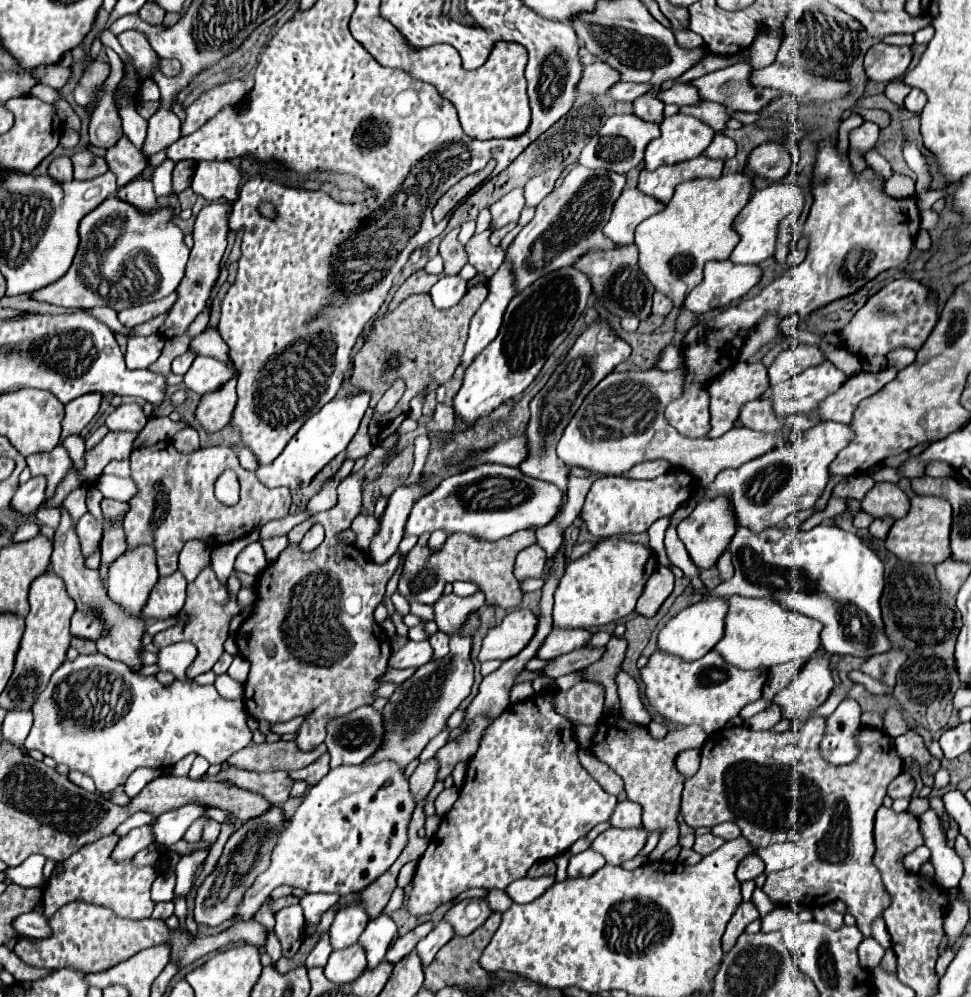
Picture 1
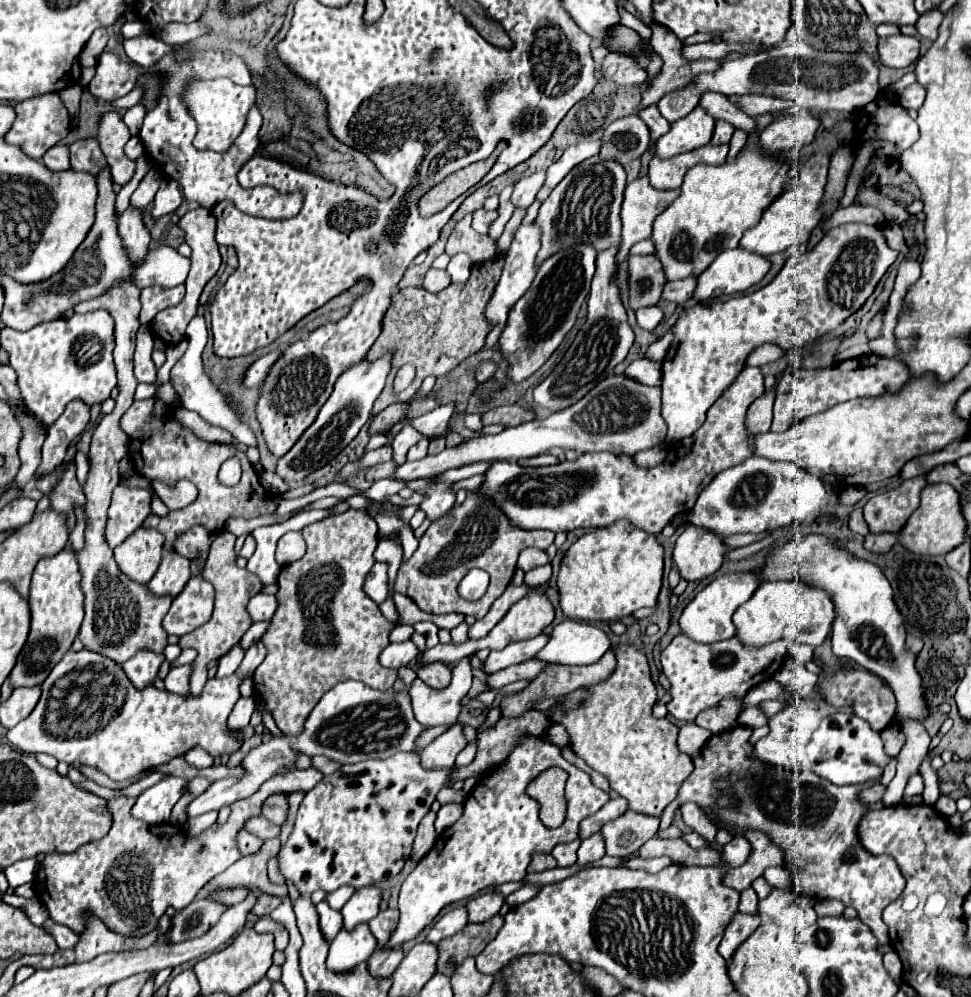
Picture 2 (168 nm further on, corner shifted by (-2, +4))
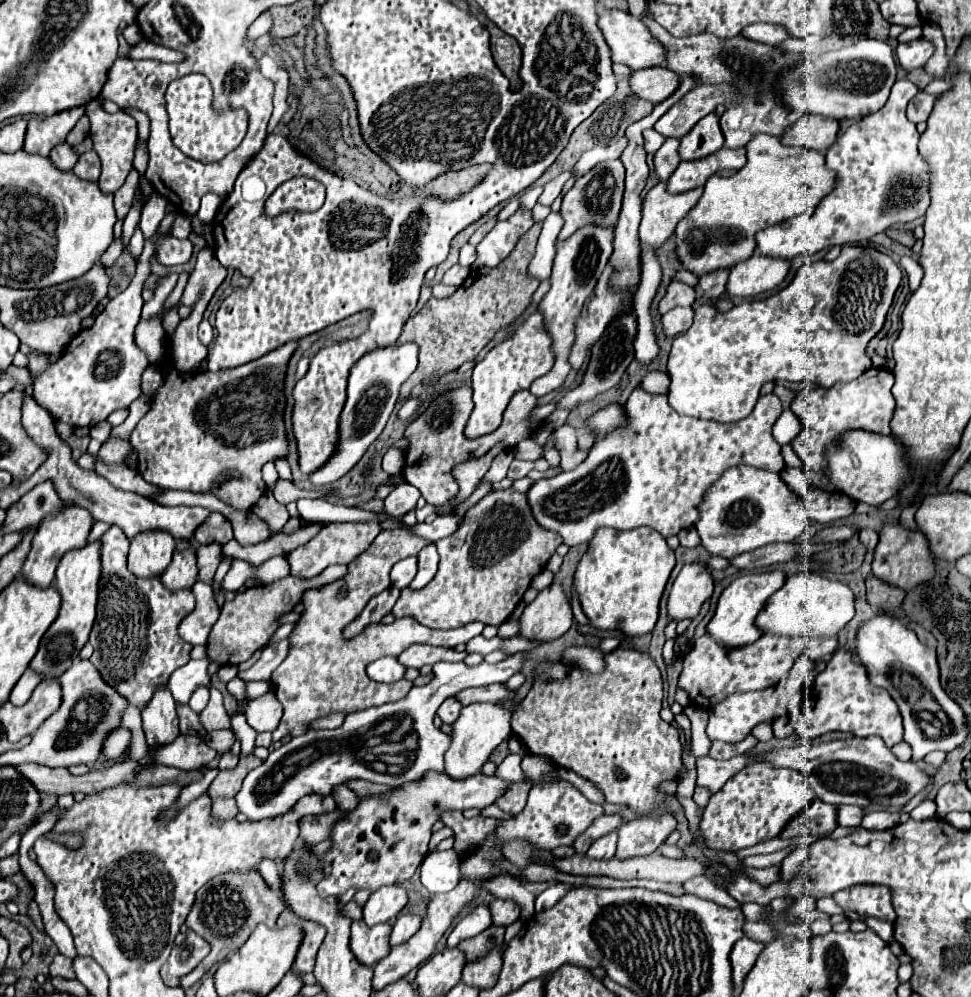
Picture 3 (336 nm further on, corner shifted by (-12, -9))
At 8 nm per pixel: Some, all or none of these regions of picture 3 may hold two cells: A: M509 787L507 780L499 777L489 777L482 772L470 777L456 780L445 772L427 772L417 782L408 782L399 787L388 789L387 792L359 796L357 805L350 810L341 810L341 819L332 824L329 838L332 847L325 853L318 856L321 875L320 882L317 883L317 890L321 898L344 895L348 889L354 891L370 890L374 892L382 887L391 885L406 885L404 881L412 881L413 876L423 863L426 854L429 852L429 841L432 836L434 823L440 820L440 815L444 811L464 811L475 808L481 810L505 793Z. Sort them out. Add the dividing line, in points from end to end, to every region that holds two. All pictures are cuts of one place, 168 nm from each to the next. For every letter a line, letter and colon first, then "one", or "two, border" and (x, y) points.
A: one

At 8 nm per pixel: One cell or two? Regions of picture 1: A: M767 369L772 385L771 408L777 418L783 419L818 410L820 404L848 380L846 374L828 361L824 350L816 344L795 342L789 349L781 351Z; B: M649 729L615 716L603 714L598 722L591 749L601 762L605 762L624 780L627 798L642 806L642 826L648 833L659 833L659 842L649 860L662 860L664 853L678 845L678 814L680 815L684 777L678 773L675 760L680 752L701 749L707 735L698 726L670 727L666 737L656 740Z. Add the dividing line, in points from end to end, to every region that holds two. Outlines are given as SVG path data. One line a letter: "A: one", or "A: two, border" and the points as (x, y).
A: two, border (827, 361), (824, 360), (817, 365), (807, 367), (792, 377), (772, 385)
B: one

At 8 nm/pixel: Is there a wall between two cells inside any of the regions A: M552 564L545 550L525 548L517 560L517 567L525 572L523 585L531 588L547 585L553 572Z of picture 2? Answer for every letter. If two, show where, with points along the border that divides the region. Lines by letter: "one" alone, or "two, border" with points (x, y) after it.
A: two, border (552, 562), (537, 565), (525, 573)

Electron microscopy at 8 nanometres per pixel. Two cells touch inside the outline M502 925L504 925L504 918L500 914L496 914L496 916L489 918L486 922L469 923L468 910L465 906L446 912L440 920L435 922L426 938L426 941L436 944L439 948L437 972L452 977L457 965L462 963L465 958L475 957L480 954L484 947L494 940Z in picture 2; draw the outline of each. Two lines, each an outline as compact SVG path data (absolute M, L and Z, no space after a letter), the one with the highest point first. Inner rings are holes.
M466 907L454 908L446 912L440 920L435 922L430 932L428 932L426 941L438 945L438 942L462 931L466 924L469 924L468 910Z
M496 914L486 922L466 924L462 931L438 942L437 972L452 977L457 965L465 958L480 954L484 947L494 940L502 925L504 925L503 916Z

